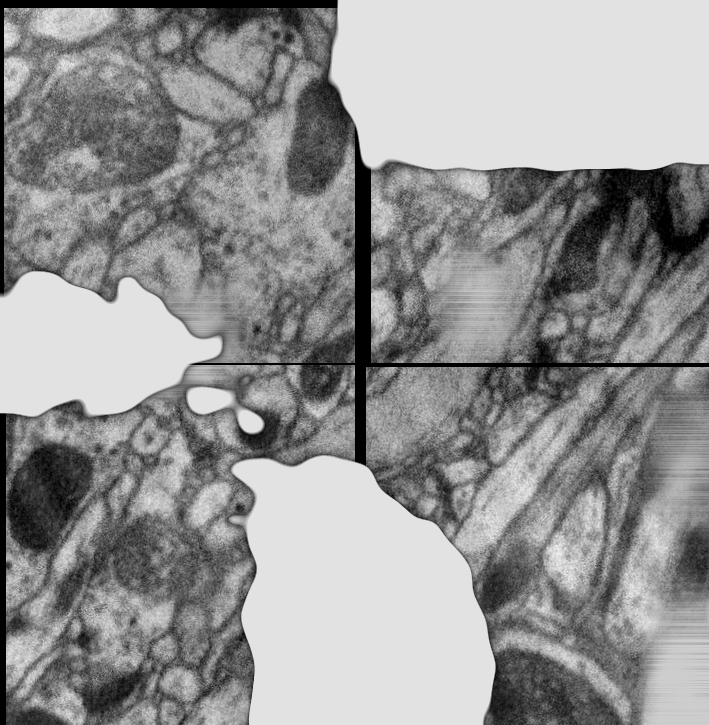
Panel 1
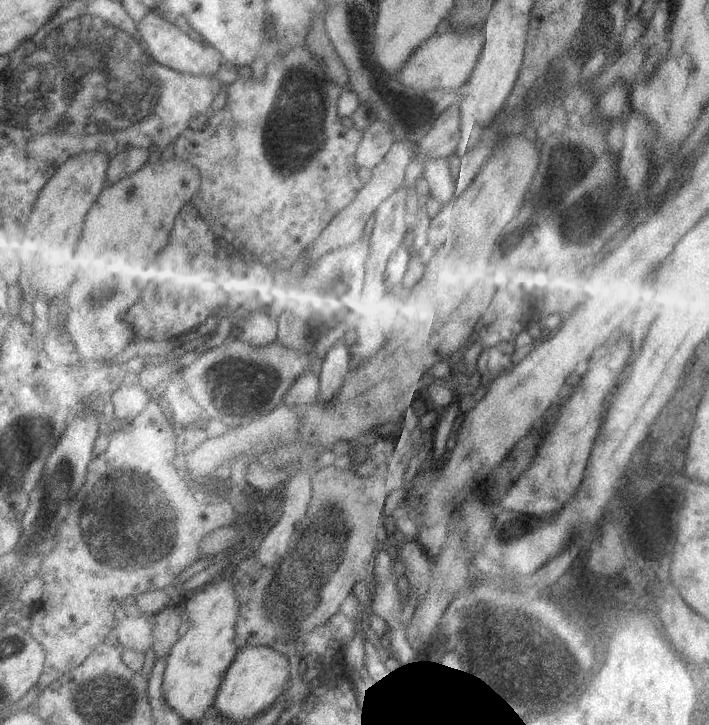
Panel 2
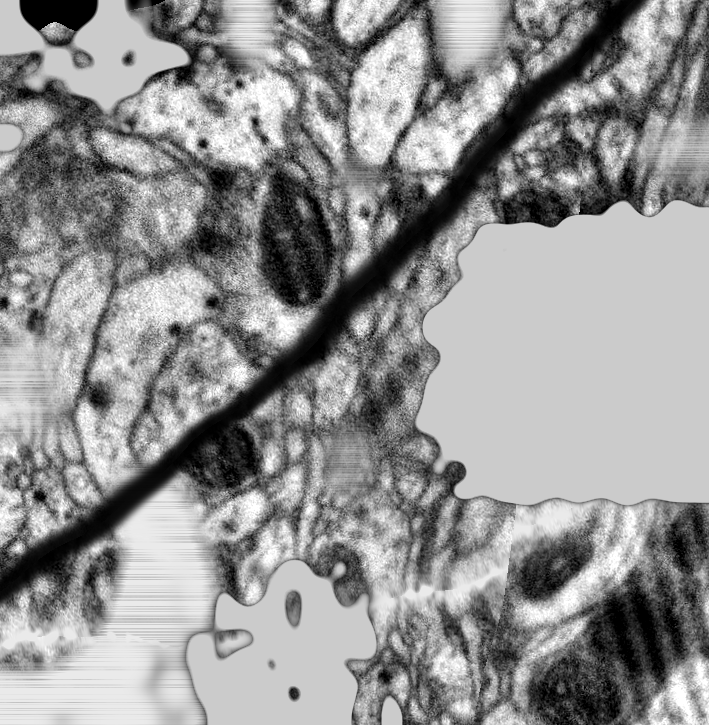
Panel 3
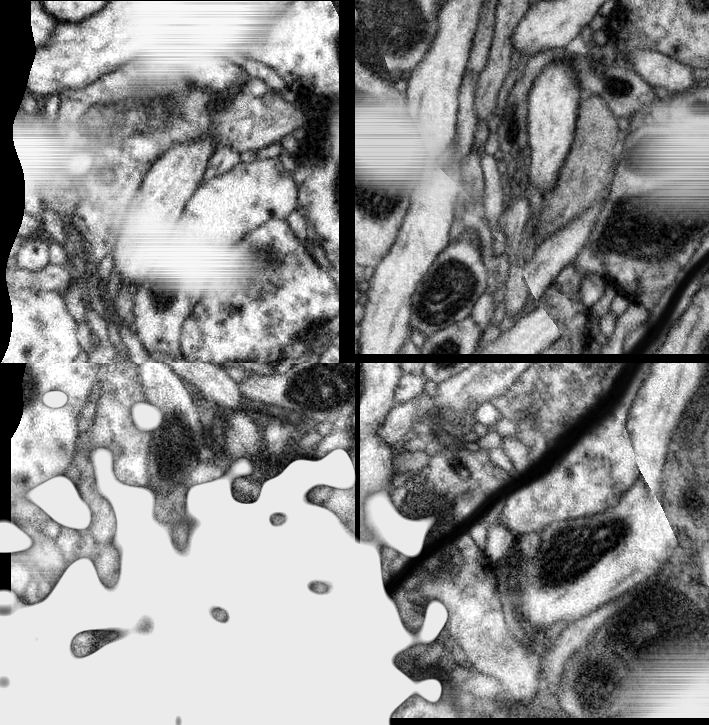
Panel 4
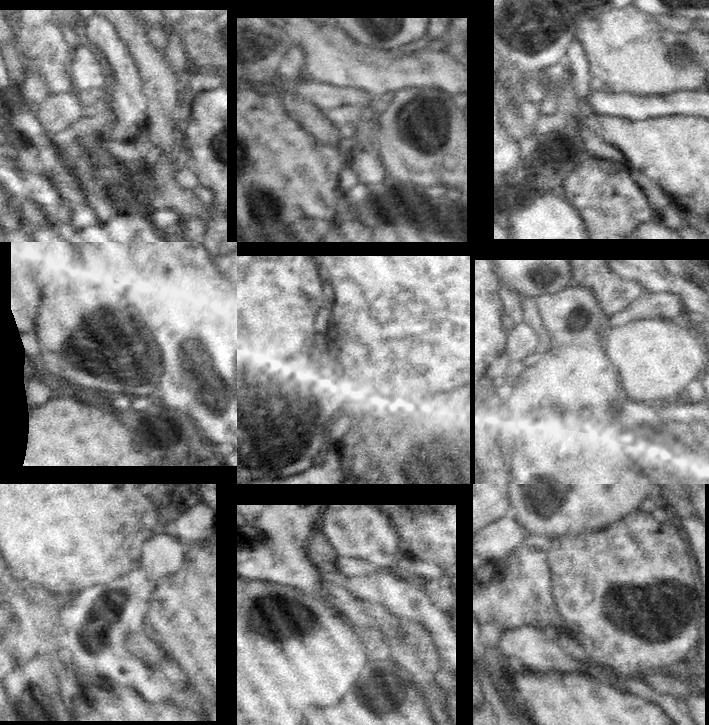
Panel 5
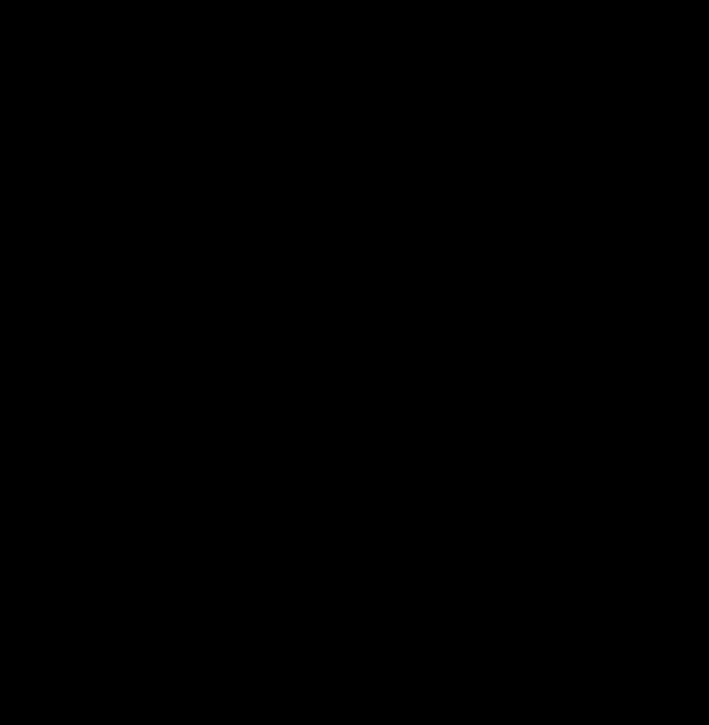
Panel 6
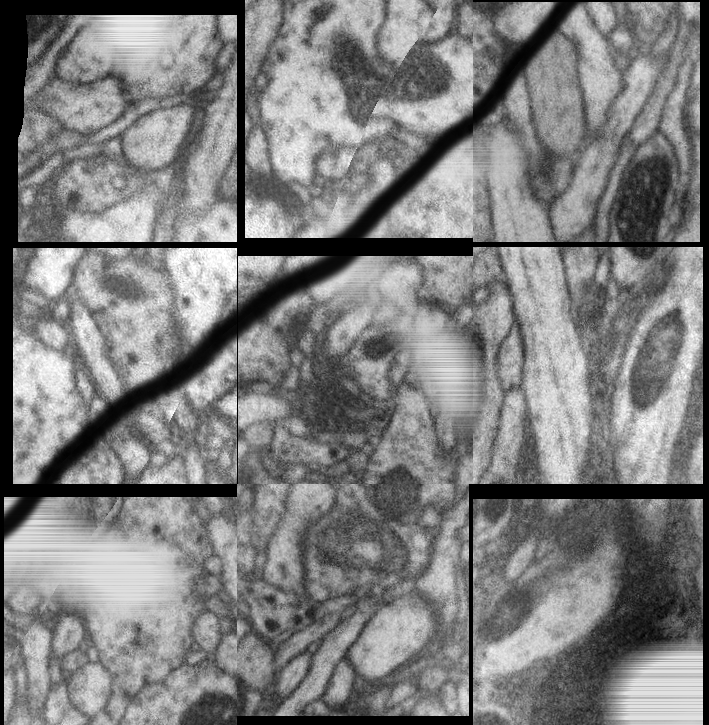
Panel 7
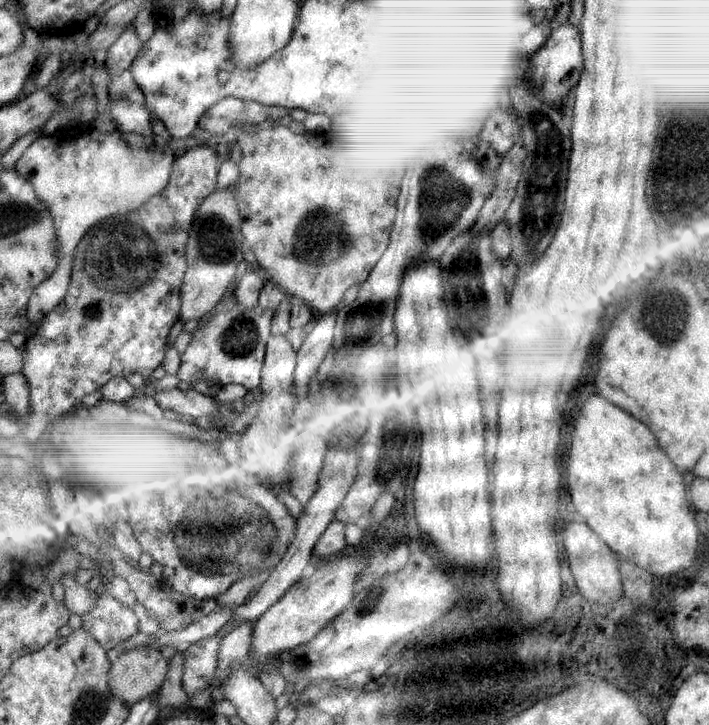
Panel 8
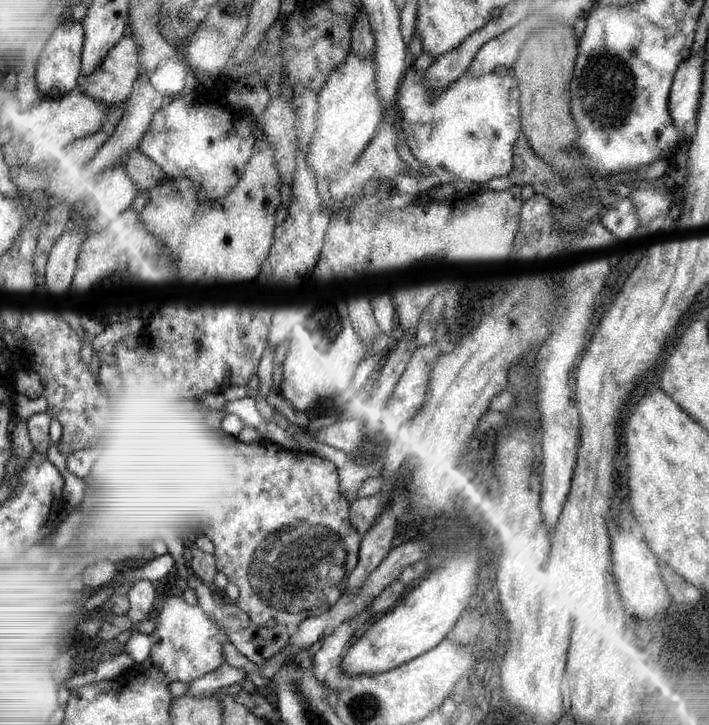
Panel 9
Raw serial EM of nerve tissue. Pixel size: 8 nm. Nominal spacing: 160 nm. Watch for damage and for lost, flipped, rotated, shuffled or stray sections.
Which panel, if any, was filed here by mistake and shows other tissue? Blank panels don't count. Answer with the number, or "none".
5

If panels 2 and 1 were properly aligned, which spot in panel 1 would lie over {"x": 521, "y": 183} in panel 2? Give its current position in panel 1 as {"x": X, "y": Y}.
{"x": 549, "y": 239}

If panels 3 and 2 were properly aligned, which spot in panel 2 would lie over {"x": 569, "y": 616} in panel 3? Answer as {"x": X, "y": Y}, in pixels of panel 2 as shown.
{"x": 520, "y": 582}

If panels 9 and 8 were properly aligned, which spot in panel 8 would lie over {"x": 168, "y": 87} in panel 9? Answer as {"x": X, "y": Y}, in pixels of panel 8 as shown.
{"x": 62, "y": 58}

